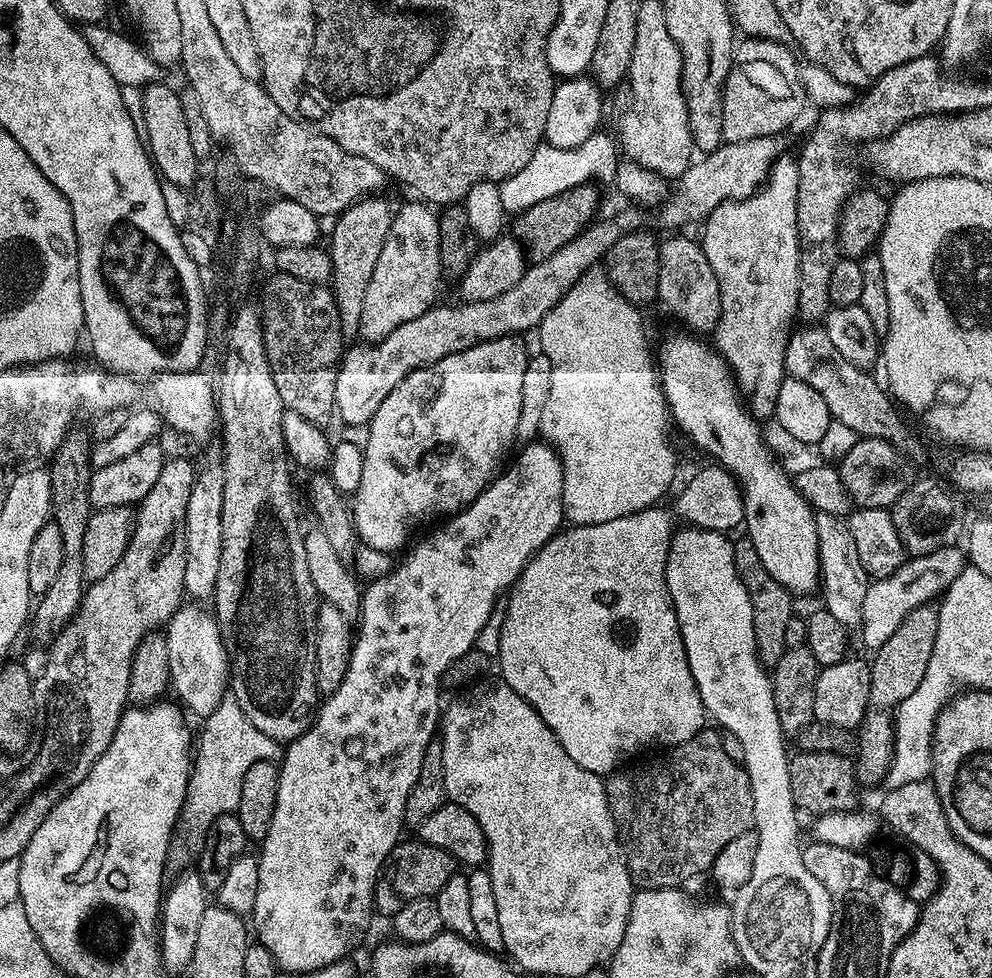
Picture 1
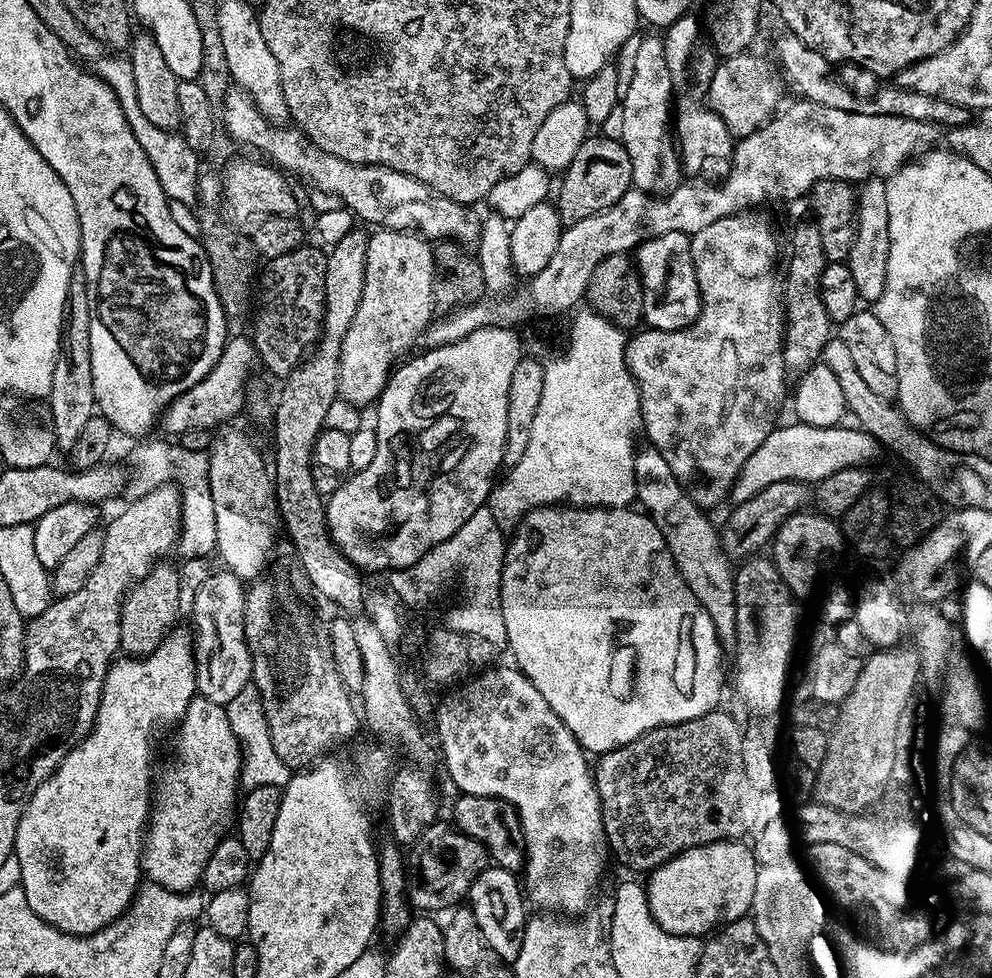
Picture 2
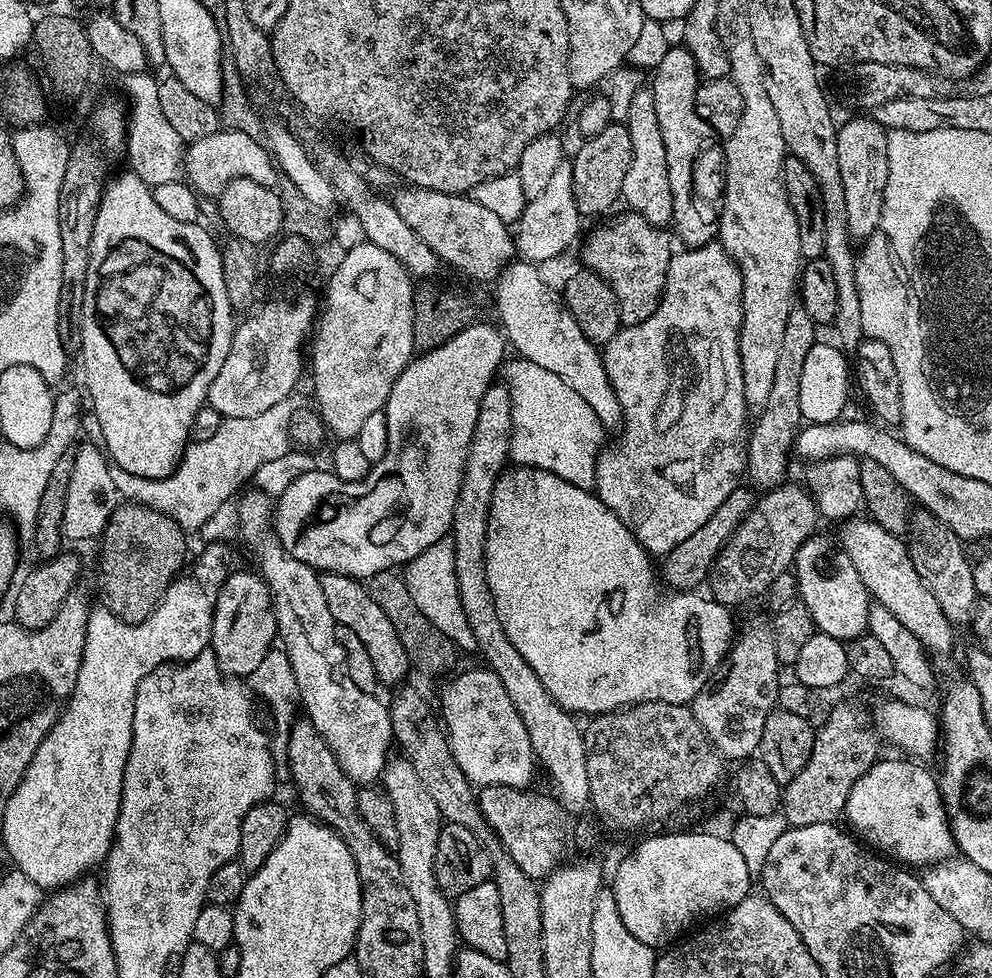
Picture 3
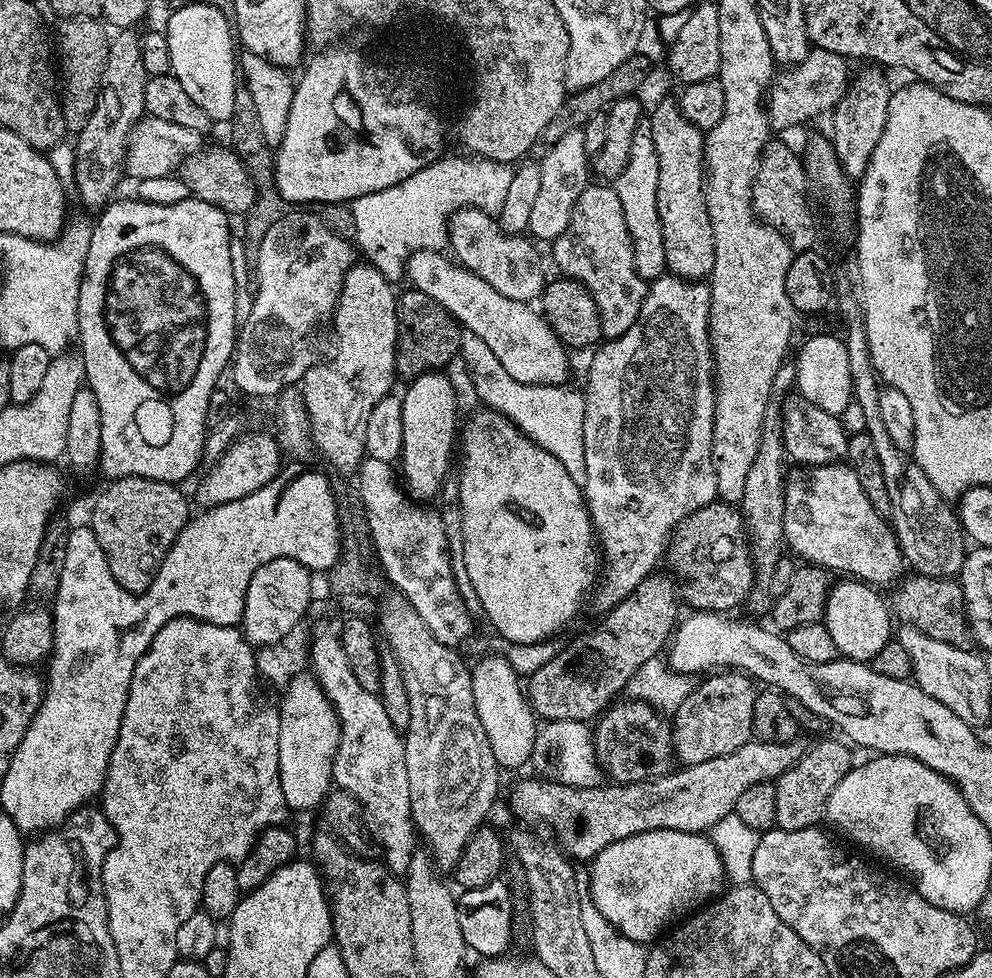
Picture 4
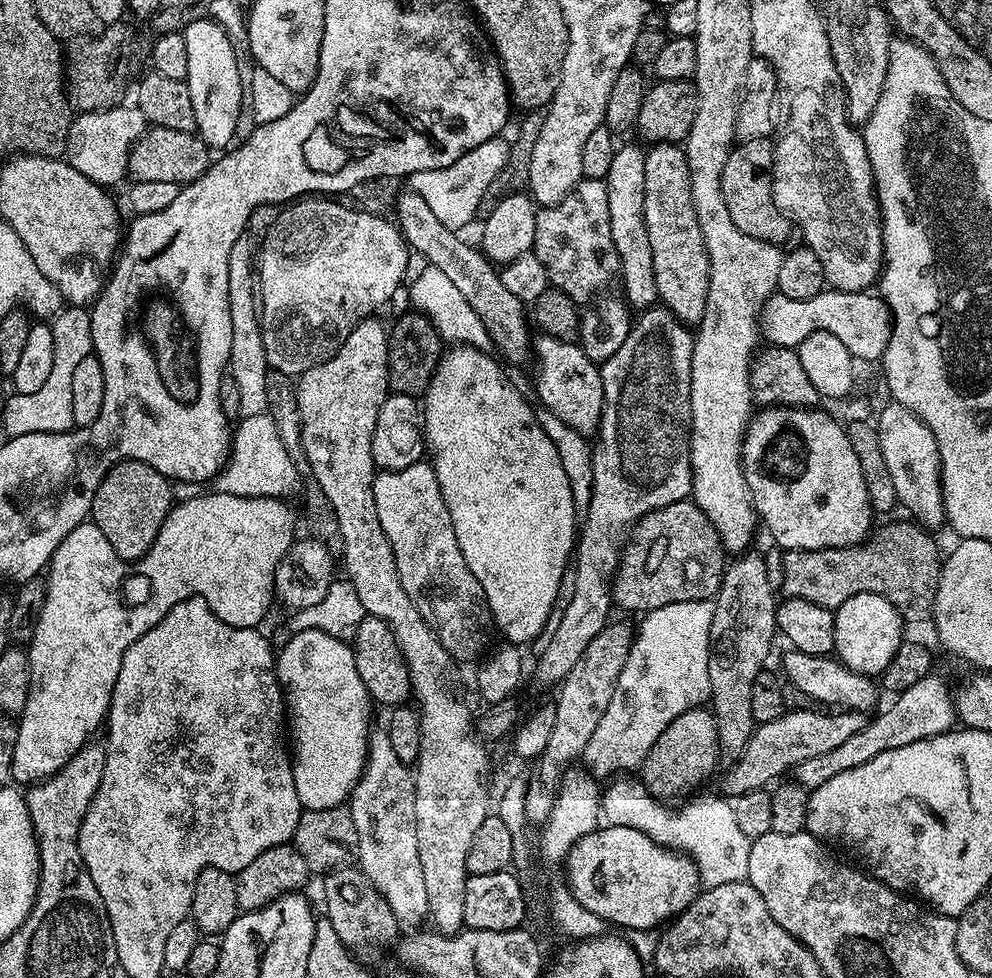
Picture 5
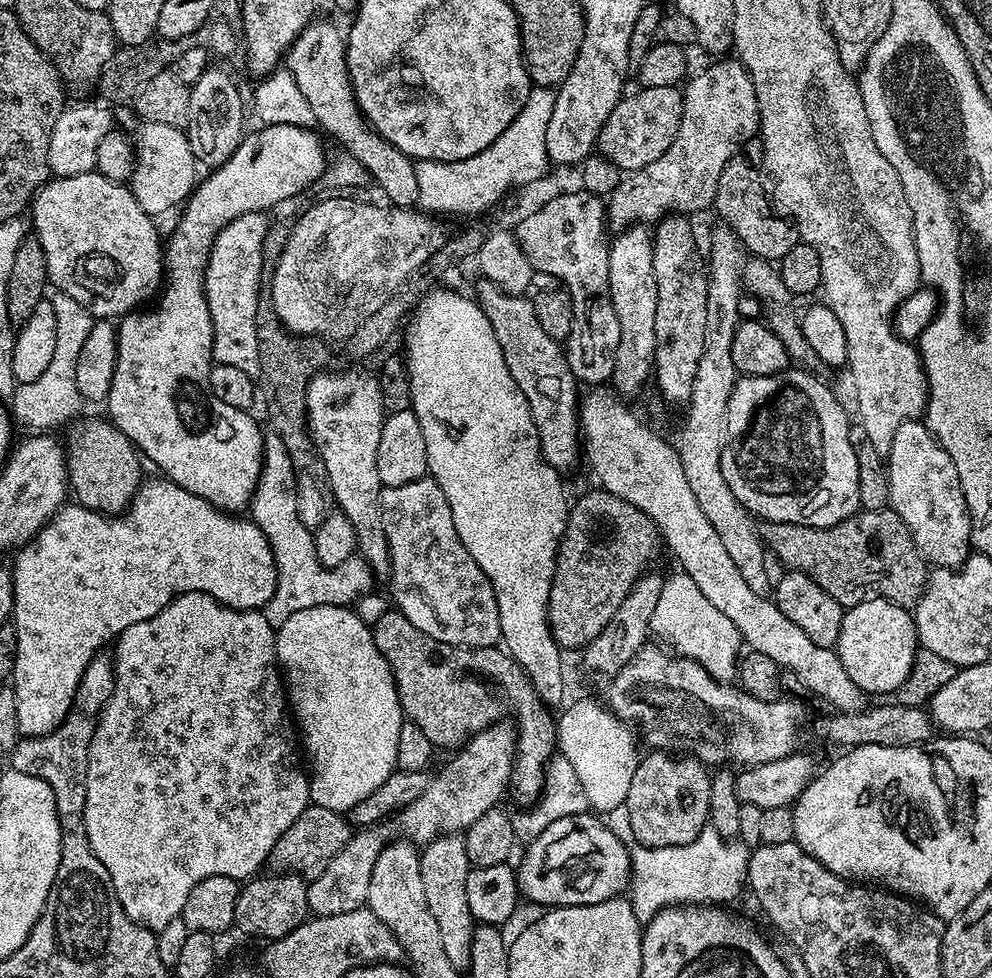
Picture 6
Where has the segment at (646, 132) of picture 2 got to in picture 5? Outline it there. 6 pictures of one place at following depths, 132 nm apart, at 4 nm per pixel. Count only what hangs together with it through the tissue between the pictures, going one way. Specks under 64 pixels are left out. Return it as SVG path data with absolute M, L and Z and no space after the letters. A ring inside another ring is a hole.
M621 143L614 154L614 162L610 162L610 174L606 177L610 194L610 234L614 237L614 248L618 250L620 259L622 295L625 301L636 310L651 308L658 300L658 282L654 282L654 254L650 254L650 238L646 235L646 218L642 210L642 202L646 198L646 158L644 153L643 147Z

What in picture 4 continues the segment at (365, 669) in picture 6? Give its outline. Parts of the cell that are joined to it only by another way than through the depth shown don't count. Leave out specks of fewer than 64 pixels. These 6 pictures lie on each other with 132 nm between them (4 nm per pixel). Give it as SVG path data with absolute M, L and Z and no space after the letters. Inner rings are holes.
M301 670L283 689L282 696L284 701L278 704L278 778L282 778L282 795L293 813L319 809L334 784L332 763L340 741L340 724L311 671Z

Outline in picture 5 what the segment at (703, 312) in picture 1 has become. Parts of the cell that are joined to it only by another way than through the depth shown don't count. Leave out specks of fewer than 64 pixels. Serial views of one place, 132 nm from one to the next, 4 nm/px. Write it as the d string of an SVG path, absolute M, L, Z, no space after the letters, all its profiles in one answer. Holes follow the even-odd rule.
M585 180L573 186L562 202L541 207L534 222L534 242L537 265L549 276L551 287L562 290L580 309L580 339L584 353L590 359L603 362L615 354L626 342L634 323L633 313L622 295L620 283L620 259L610 234L610 194L604 180Z

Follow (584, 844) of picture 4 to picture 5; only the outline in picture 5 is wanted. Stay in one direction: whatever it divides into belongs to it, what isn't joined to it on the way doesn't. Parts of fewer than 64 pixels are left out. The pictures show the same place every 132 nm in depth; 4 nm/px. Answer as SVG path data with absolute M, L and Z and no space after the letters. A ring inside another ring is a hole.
M802 710L785 711L784 716L774 718L774 722L756 724L752 729L750 742L746 742L746 750L742 750L740 757L729 767L732 769L724 776L727 795L734 797L746 794L746 790L768 788L783 777L780 776L783 772L791 773L798 766L798 762L806 762L806 758L815 758L817 754L826 754L842 746L842 742L847 742L853 734L858 734L858 730L862 730L865 723L866 716L863 712Z

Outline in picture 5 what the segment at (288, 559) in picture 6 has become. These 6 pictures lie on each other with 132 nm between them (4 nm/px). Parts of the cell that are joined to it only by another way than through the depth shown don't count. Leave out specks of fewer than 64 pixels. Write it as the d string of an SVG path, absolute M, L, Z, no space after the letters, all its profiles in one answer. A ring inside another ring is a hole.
M268 413L258 416L241 417L235 425L230 438L229 456L214 481L215 491L234 494L236 497L274 497L283 499L290 496L290 492L298 482L299 465L293 462L287 453L282 440L278 438L278 428Z

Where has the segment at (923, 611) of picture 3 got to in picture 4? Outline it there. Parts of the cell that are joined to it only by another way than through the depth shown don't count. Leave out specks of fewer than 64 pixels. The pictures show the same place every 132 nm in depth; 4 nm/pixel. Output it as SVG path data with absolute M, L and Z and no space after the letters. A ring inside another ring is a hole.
M844 462L818 464L796 471L800 472L794 473L793 476L791 473L790 479L784 485L785 545L791 551L793 548L797 553L792 552L809 565L831 570L833 573L844 572L840 574L873 586L895 585L905 571L905 558L900 552L891 523L880 516L878 510L874 510L874 506L870 506L870 498L866 498L866 490L862 490L858 474L854 474L854 470Z

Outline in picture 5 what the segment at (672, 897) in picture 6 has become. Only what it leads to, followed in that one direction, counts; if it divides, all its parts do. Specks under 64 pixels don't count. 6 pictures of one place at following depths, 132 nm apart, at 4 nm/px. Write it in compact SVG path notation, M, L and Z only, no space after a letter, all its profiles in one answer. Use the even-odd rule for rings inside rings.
M617 774L611 777L612 784L600 793L600 814L605 821L614 822L618 826L626 826L646 834L655 844L663 848L670 848L674 852L689 856L696 868L700 871L700 883L704 888L714 886L726 886L726 882L742 882L747 880L750 870L750 846L753 840L742 834L738 821L734 818L734 810L727 799L724 800L700 800L694 804L688 804L681 812L674 812L673 807L657 800L652 796L643 779L636 774Z

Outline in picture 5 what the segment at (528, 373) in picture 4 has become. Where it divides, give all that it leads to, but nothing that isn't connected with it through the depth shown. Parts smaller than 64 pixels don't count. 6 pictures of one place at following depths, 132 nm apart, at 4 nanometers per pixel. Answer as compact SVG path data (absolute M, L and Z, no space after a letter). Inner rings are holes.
M545 334L535 337L534 360L535 356L536 392L544 403L543 407L584 436L595 437L604 405L604 387L597 361L590 359L579 343Z

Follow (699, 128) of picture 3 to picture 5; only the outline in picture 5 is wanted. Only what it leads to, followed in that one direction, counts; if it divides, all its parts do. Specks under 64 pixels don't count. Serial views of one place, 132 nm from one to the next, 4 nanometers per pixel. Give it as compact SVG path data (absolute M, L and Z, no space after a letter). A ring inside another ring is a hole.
M653 143L644 153L646 158L646 198L642 210L646 218L646 235L650 238L650 254L654 254L654 282L658 282L658 300L682 323L699 325L706 310L706 294L710 290L710 262L694 214L694 198L690 194L690 166L679 143Z

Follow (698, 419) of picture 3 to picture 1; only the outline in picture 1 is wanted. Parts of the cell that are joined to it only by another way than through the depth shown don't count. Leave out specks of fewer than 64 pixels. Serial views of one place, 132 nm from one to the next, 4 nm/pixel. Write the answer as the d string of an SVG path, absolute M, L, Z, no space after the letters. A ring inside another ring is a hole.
M781 154L773 162L768 179L752 196L744 200L722 202L722 206L715 208L702 224L702 247L718 278L718 290L722 298L722 314L714 333L714 347L732 369L736 387L740 389L741 396L746 398L749 412L760 422L771 421L775 417L778 390L782 390L782 382L786 378L784 351L793 327L792 319L795 321L798 316L798 166L796 156L788 155Z

